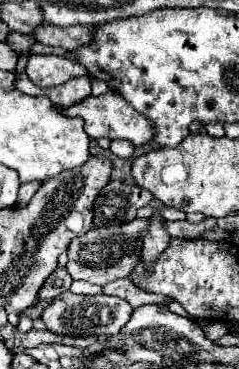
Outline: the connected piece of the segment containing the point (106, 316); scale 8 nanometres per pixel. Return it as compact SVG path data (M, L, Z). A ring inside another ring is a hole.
M64 291L58 295L42 313L42 321L48 331L60 333L60 335L116 335L130 319L134 307L126 299L110 297L110 295L74 295L72 291Z

